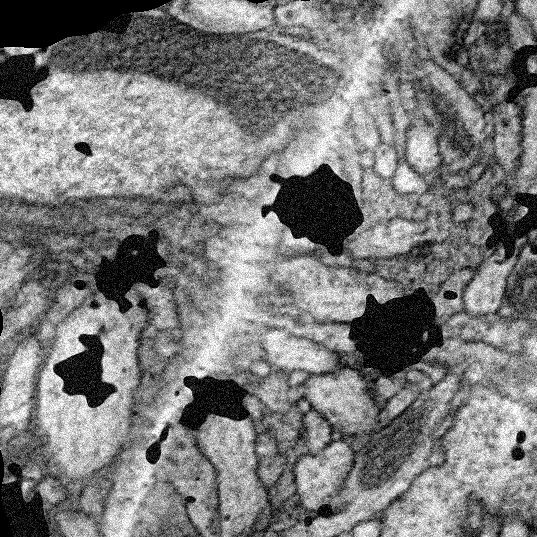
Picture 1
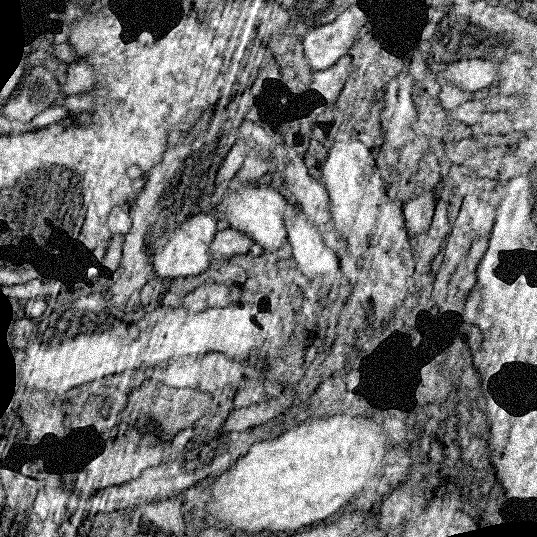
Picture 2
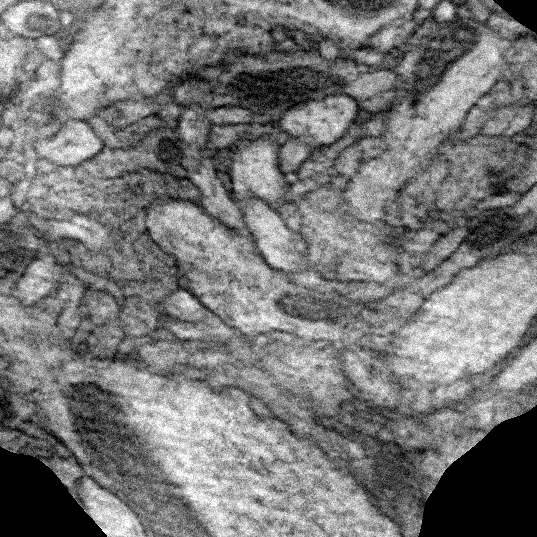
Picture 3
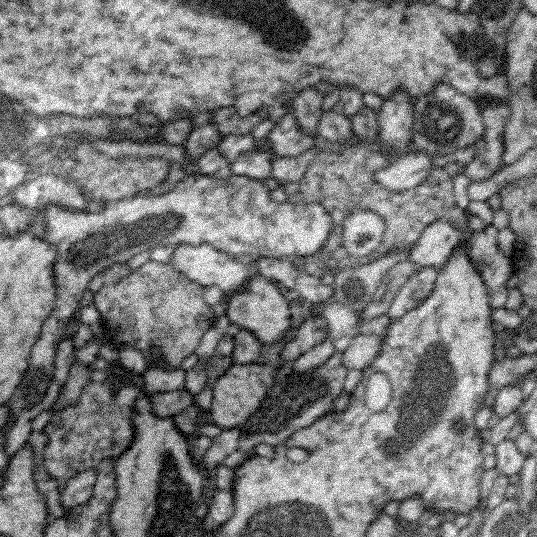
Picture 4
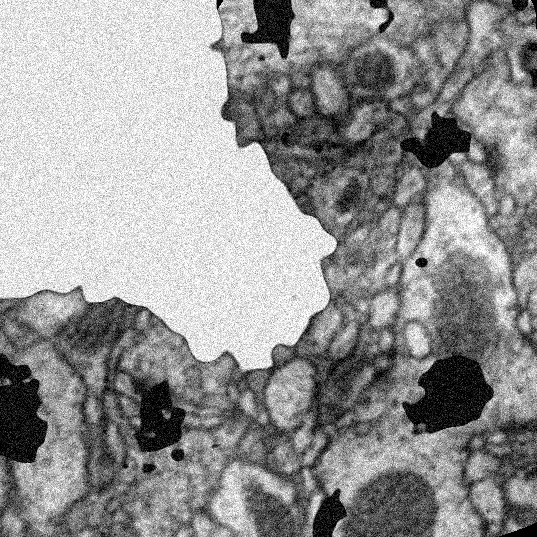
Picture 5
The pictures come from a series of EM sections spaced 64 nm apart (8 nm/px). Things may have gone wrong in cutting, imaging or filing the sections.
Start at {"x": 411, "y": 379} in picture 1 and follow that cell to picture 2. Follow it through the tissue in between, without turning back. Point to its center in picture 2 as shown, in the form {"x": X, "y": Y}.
{"x": 255, "y": 136}

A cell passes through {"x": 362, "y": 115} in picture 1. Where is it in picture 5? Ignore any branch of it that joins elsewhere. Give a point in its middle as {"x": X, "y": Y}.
{"x": 281, "y": 87}

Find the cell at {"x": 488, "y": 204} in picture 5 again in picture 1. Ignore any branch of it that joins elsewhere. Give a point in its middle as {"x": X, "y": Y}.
{"x": 530, "y": 293}

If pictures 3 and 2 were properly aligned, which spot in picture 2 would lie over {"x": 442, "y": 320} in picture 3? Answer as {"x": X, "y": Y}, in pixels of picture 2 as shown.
{"x": 307, "y": 452}

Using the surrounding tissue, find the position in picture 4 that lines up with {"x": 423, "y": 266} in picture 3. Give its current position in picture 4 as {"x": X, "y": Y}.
{"x": 75, "y": 322}

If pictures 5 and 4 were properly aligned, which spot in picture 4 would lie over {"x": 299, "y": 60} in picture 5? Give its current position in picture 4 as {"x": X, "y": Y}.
{"x": 379, "y": 89}

